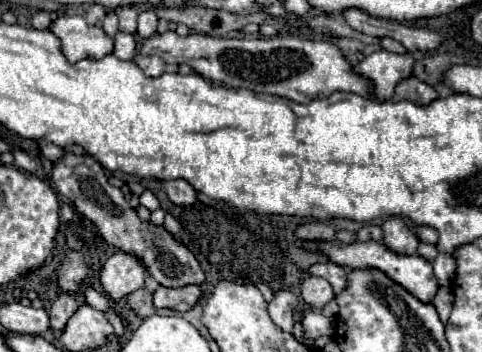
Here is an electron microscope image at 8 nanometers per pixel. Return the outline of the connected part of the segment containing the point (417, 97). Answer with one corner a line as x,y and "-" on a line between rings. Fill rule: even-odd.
410,76
410,78
404,78
402,82
398,82
398,86
394,90
394,96
392,96
394,102
410,100
418,106
426,106
436,98
438,98
438,92
430,84
418,80
416,76

